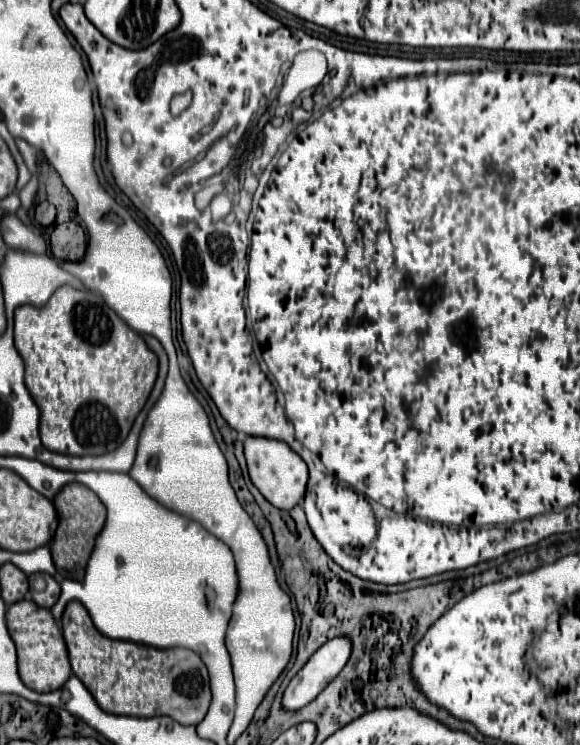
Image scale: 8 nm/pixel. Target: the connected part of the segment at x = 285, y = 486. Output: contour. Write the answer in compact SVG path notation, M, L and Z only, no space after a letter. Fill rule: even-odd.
M247 436L245 458L247 458L251 482L273 506L281 510L289 510L301 502L305 494L305 484L307 484L307 466L303 458L289 448L289 444L285 444L283 440L273 440L273 438Z

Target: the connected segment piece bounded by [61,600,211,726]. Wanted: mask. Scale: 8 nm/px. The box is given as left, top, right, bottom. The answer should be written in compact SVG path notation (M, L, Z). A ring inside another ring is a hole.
M69 602L63 618L63 638L73 674L87 686L97 704L109 714L127 716L171 716L189 726L199 724L209 708L209 676L201 658L187 648L155 648L137 642L103 636L91 622L81 602Z

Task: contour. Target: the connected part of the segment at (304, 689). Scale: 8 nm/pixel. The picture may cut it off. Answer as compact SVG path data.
M333 638L323 644L309 662L295 674L283 692L283 710L301 710L301 706L313 702L317 694L343 670L351 654L347 638Z

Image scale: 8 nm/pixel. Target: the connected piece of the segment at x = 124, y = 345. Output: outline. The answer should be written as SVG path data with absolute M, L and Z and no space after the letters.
M61 286L57 288L57 292L53 292L53 296L49 298L49 302L41 308L35 306L21 306L15 312L15 348L21 354L23 362L25 362L25 386L31 394L31 398L35 400L39 412L41 412L41 420L39 420L39 434L41 434L41 442L47 450L51 452L59 452L59 454L71 454L71 456L85 456L85 454L105 454L115 450L129 434L137 414L141 412L141 408L145 406L151 388L155 384L157 378L157 356L147 348L145 340L133 332L129 326L103 302L101 296L87 292L87 290L77 290L73 286Z

